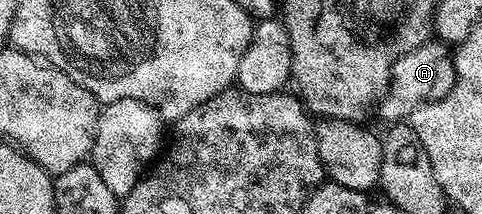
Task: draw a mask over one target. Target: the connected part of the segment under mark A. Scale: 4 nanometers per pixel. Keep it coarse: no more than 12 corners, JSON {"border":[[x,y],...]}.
{"border":[[428,39],[391,64],[377,108],[406,122],[451,89],[455,58]]}

